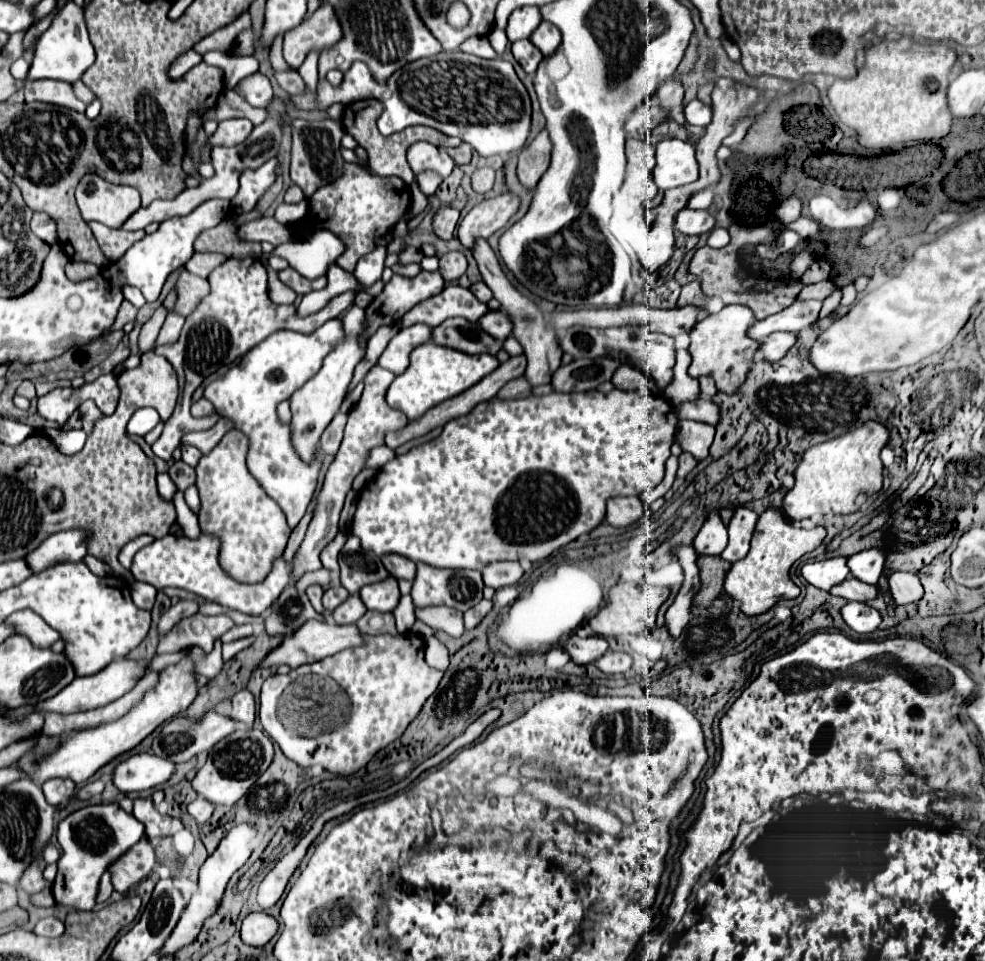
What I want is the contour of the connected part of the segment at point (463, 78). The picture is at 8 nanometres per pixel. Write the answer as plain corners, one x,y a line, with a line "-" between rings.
441,51
435,57
425,57
419,61
413,61
399,71
395,71
385,83
379,83
369,67
363,61
355,61
349,71
345,71
343,83
339,87
333,87
329,81
319,81
317,93
313,93
309,87
301,95
291,97
291,105
301,109
301,111
327,111
331,105
341,103
349,105
355,101
367,101
367,99
377,99
385,105
377,125
383,135
393,135
397,131
403,131
405,127
413,125
427,125
433,127
445,135
461,137
465,143
469,143
479,155
483,157
493,157
493,155
509,155
513,151
521,151
527,141
529,141
529,131
531,131
531,99
525,89
525,85
519,81
515,75
515,69
511,63
503,59
479,59
475,55
467,55
461,51
447,53

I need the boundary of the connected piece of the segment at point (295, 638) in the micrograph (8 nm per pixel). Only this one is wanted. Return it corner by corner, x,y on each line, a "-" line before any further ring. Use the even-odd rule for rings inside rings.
311,621
311,623
305,623
295,635
291,635
291,639
283,639
281,647
277,647
275,651
271,651
267,655
267,659
263,661
261,667
273,667
273,665
289,665
289,667
301,667
301,665
307,665
307,663
315,663
315,661
321,661
329,655
335,655
343,649
353,649
353,647
361,647
365,641
363,641
363,635
359,631
357,625
335,625
335,623
325,623
325,621

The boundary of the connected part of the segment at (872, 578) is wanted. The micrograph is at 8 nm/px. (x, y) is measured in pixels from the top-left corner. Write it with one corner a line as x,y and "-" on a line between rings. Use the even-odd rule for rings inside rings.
867,549
847,559
851,575
869,585
877,585
883,573
883,563
885,563
885,553
881,549

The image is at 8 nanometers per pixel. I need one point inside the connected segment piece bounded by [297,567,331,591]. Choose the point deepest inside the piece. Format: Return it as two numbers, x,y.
322,577

